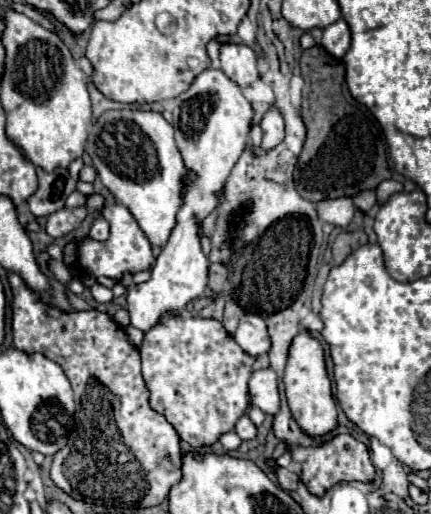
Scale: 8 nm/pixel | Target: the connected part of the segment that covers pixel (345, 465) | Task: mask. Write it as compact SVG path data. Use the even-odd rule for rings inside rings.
M338 434L324 446L316 448L304 448L296 446L292 450L292 458L302 464L302 482L308 486L312 494L324 494L328 488L342 480L360 480L370 482L374 478L374 466L370 462L368 448L362 442L356 442L350 434Z

